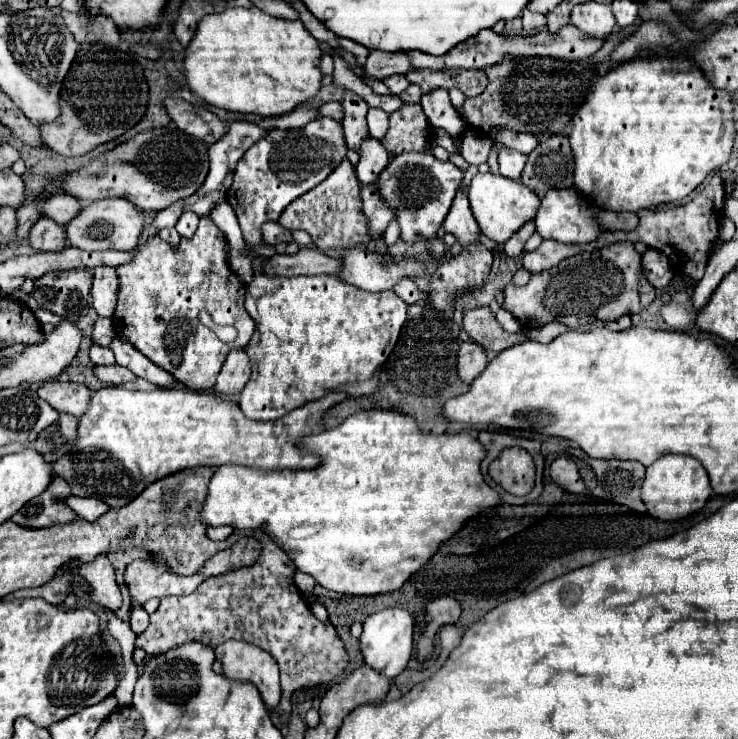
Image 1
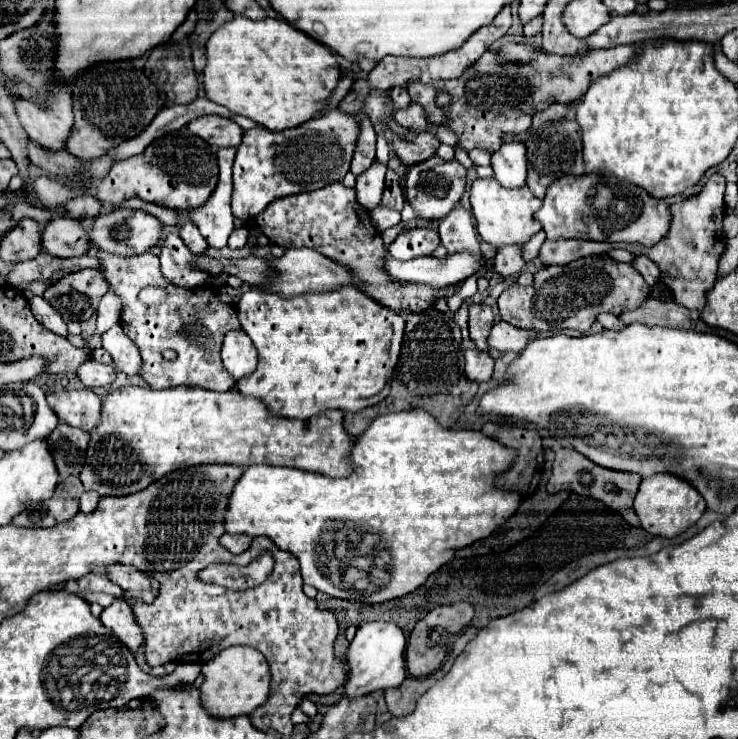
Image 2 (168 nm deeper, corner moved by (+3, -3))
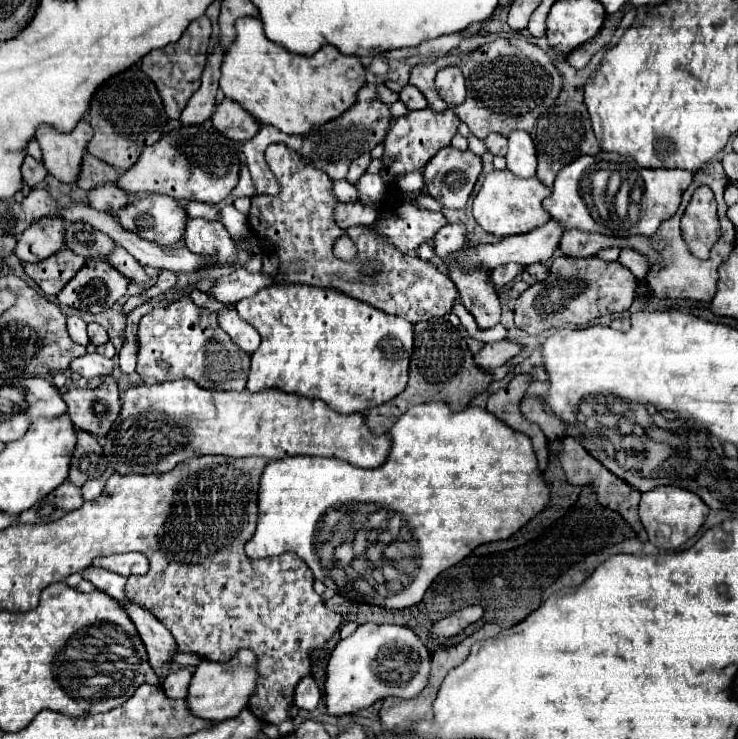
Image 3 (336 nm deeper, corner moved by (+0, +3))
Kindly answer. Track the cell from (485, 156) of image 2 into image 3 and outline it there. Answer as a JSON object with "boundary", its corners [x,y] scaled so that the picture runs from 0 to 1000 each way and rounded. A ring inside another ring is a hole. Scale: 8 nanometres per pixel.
{"boundary":[[[664,180],[659,188],[656,188],[656,196],[659,202],[667,207],[667,210],[686,210],[686,183],[675,183],[675,180]]]}

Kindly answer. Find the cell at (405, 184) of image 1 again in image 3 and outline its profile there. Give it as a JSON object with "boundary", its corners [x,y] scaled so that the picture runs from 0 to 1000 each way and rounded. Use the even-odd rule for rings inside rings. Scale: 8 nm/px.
{"boundary":[[[602,199],[575,226],[577,258],[583,267],[596,272],[604,283],[626,283],[642,256],[650,231],[653,231],[653,218],[640,204],[621,204],[615,199]]]}

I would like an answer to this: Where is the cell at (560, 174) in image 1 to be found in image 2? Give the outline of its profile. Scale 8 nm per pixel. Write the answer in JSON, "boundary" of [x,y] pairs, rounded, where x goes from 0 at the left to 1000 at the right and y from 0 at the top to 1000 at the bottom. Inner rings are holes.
{"boundary":[[[755,161],[755,164],[741,164],[736,166],[714,191],[714,253],[722,258],[725,267],[736,269],[741,253],[763,240],[763,237],[790,237],[793,234],[793,221],[790,221],[790,194],[787,194],[787,177],[785,166],[779,161]]]}

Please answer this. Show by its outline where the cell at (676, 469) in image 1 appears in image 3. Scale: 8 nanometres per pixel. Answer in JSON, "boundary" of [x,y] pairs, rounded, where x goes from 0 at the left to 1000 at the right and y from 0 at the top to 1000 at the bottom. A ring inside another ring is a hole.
{"boundary":[[[894,656],[886,659],[883,664],[870,667],[864,691],[867,691],[867,705],[878,719],[881,735],[886,735],[892,743],[913,743],[921,740],[927,732],[932,732],[938,724],[943,724],[943,719],[957,705],[962,689],[943,667],[932,662],[913,656]]]}

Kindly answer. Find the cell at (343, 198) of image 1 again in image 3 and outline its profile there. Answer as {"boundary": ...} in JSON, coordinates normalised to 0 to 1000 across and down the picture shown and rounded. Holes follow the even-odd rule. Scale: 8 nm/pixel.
{"boundary":[[[366,196],[360,202],[360,218],[379,248],[379,261],[371,267],[344,267],[336,302],[341,315],[358,321],[363,337],[379,345],[379,356],[393,359],[377,380],[458,391],[558,437],[599,429],[612,418],[621,394],[604,369],[566,348],[539,342],[539,337],[526,329],[526,321],[509,315],[501,304],[480,304],[469,313],[458,307],[453,299],[453,280],[458,277],[450,261],[453,245],[442,240],[442,234],[417,223],[388,196]],[[463,315],[474,318],[485,334],[477,356],[458,353],[450,345],[450,332]]]}

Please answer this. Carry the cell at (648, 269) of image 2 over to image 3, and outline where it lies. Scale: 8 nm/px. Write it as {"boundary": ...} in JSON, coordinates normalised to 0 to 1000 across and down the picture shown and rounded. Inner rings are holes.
{"boundary":[[[843,337],[837,353],[843,359],[848,359],[867,380],[873,380],[875,372],[878,372],[878,367],[881,367],[881,353],[870,342],[864,342],[859,337]]]}

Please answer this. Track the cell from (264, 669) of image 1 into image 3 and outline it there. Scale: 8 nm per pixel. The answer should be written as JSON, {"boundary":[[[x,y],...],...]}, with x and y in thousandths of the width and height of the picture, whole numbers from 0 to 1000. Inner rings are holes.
{"boundary":[[[325,878],[309,897],[293,897],[276,892],[260,916],[255,932],[255,957],[263,968],[285,976],[304,976],[322,970],[322,965],[336,954],[350,924],[350,892],[339,878]]]}

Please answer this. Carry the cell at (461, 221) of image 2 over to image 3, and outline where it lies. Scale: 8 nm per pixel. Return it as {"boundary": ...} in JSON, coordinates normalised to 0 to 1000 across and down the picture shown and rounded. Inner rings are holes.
{"boundary":[[[607,302],[585,323],[591,345],[593,348],[602,348],[607,342],[615,342],[615,340],[626,337],[629,329],[631,329],[631,318],[634,318],[634,310],[631,310],[629,302]]]}

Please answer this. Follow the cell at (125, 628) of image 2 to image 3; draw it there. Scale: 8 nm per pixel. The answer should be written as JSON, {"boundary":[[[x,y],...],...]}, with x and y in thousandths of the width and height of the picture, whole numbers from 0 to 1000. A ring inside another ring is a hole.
{"boundary":[[[165,816],[165,821],[179,835],[179,843],[187,851],[187,859],[198,876],[203,900],[217,903],[228,894],[233,894],[233,886],[238,884],[233,857],[203,827],[198,827],[182,816]]]}

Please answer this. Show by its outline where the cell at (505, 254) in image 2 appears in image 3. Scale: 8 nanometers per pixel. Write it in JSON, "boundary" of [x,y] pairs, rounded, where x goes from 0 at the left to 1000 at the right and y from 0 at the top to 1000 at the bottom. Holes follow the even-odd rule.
{"boundary":[[[678,359],[675,364],[669,364],[669,367],[664,369],[664,378],[667,378],[667,383],[669,383],[672,388],[680,391],[680,388],[688,386],[691,380],[696,380],[699,372],[707,369],[707,367],[710,367],[707,359]]]}

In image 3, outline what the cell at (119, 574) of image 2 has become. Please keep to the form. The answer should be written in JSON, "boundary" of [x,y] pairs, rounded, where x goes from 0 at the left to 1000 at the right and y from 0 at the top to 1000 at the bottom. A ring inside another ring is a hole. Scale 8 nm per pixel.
{"boundary":[[[165,748],[165,751],[133,754],[125,765],[141,767],[146,773],[154,773],[154,775],[165,778],[165,781],[198,778],[201,775],[201,756],[192,748]]]}

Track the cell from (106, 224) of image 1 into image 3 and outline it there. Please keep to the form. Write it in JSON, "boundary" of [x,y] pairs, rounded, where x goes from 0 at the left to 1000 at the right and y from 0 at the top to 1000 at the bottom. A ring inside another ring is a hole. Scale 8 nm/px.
{"boundary":[[[198,264],[182,275],[173,275],[160,286],[160,302],[187,321],[233,334],[249,318],[252,288],[244,272],[228,264]]]}

